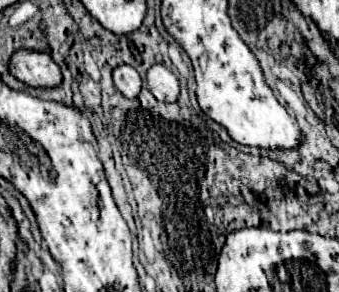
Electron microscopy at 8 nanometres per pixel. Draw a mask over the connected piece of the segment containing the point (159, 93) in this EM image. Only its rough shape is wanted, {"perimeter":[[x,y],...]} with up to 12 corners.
{"perimeter":[[165,65],[147,71],[149,91],[163,103],[179,99],[179,81]]}

